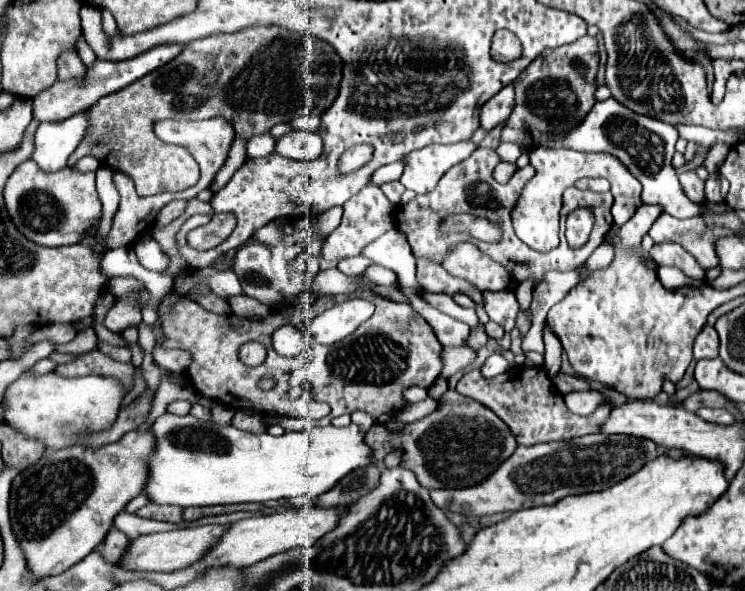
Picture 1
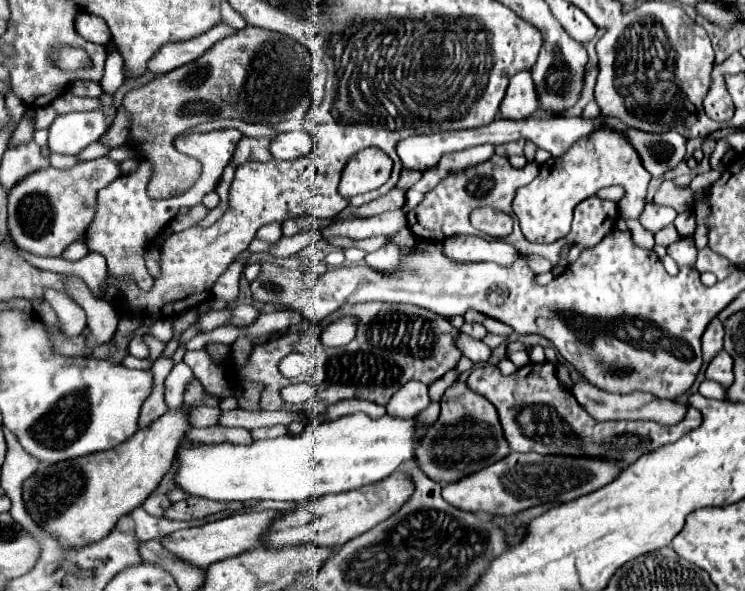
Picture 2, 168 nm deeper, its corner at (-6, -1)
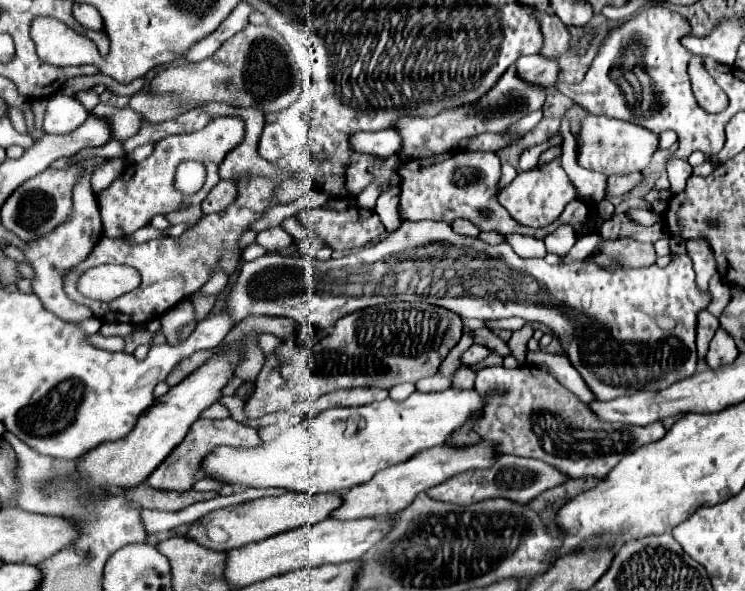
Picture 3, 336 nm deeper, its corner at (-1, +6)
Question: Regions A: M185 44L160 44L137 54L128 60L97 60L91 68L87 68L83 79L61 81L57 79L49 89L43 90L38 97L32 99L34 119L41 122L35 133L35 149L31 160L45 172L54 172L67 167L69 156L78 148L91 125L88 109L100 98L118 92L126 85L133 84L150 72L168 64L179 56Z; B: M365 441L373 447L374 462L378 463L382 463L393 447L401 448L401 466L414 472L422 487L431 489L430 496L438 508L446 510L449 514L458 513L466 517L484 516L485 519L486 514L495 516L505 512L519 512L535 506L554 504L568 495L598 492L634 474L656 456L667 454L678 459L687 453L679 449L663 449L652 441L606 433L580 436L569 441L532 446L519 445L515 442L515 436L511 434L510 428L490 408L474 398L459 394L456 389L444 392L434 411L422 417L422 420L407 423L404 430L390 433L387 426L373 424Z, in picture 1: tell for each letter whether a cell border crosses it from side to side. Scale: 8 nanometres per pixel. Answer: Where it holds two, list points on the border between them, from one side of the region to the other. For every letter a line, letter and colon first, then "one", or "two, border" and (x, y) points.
A: two, border (87, 110), (85, 108), (79, 109), (64, 120), (43, 121), (41, 123)
B: two, border (518, 444), (516, 449), (482, 481), (459, 488), (431, 489)

